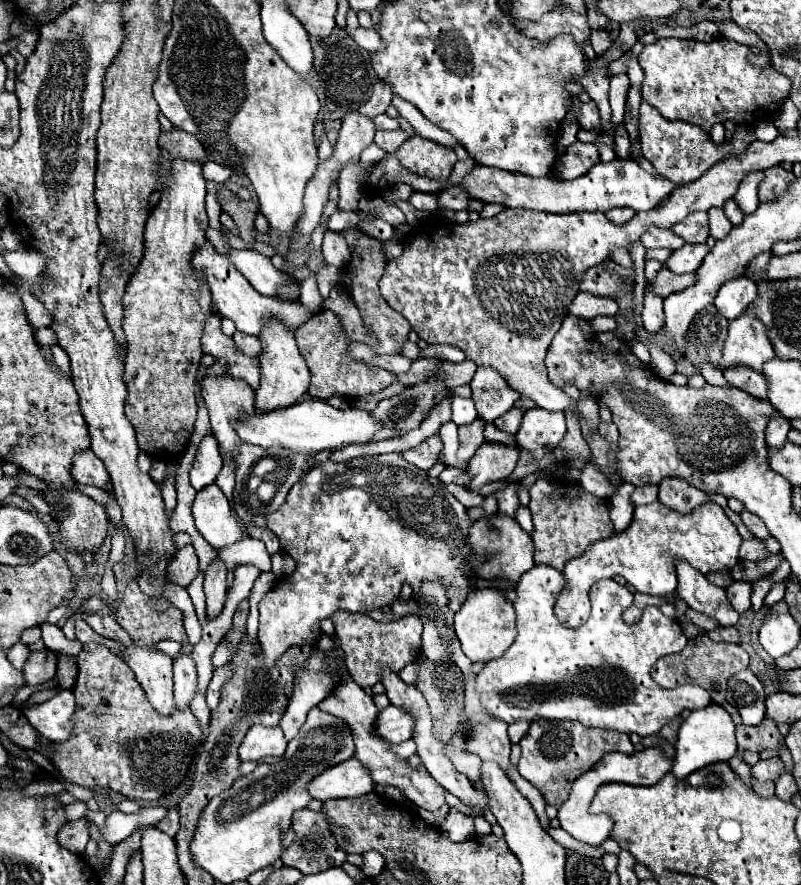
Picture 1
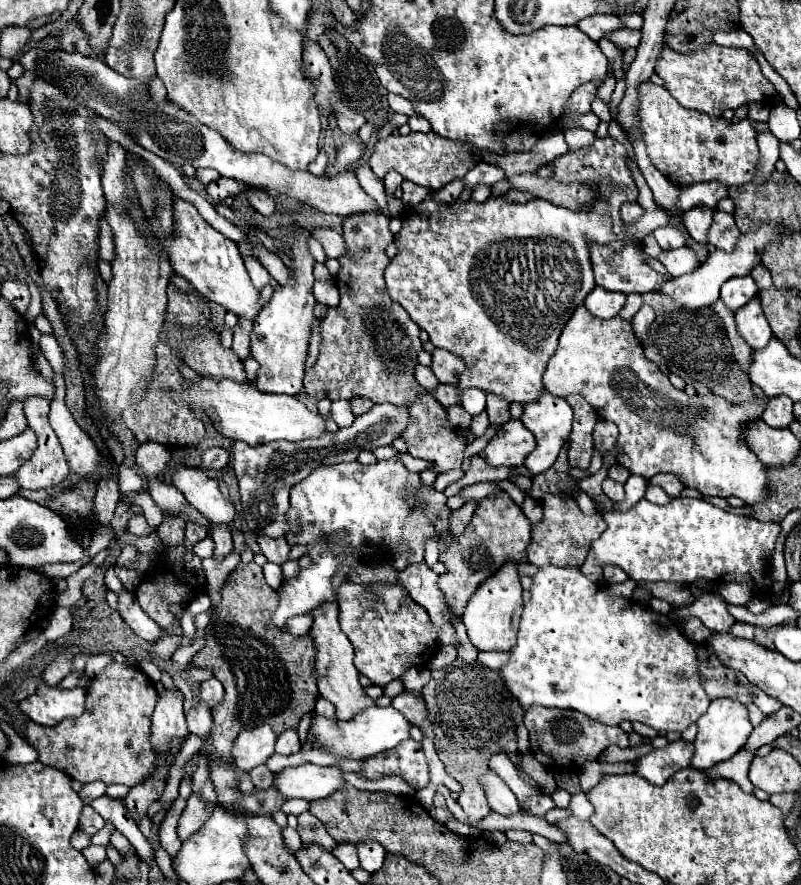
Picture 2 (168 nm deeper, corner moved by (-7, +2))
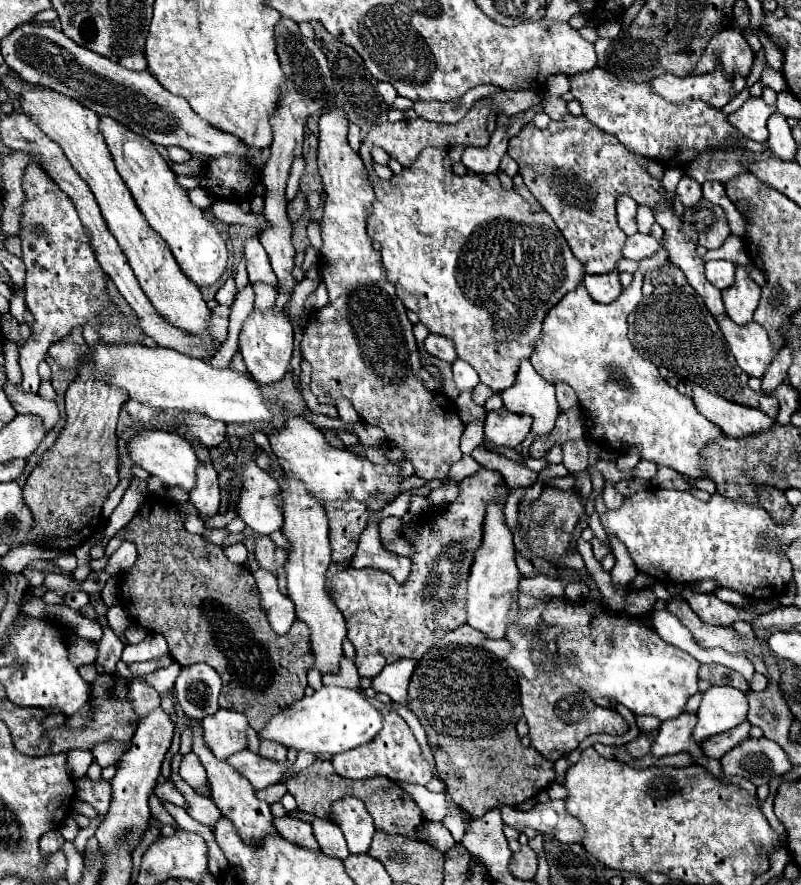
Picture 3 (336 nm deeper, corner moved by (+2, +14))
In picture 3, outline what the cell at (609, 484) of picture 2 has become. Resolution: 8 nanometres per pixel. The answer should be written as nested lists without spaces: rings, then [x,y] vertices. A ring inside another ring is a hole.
[[[605,482],[605,490],[603,490],[603,500],[607,508],[619,508],[623,504],[623,494],[619,494],[615,490],[613,482]]]

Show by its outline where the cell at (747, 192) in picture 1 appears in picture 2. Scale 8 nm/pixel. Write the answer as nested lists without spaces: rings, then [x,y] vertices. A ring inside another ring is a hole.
[[[756,132],[756,142],[760,148],[760,162],[758,162],[758,176],[756,184],[766,182],[766,176],[774,170],[774,164],[778,160],[778,140],[772,132]]]

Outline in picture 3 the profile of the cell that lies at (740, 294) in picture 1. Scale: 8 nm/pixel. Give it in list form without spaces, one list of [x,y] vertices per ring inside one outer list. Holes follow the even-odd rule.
[[[709,260],[705,264],[705,276],[719,290],[731,288],[731,282],[735,282],[735,264],[729,260]]]

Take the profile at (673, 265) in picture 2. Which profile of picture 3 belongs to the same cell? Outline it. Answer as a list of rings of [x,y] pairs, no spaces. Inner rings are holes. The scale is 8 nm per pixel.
[[[635,234],[629,236],[623,246],[623,256],[631,260],[643,260],[661,250],[661,242],[655,240],[651,234]]]

